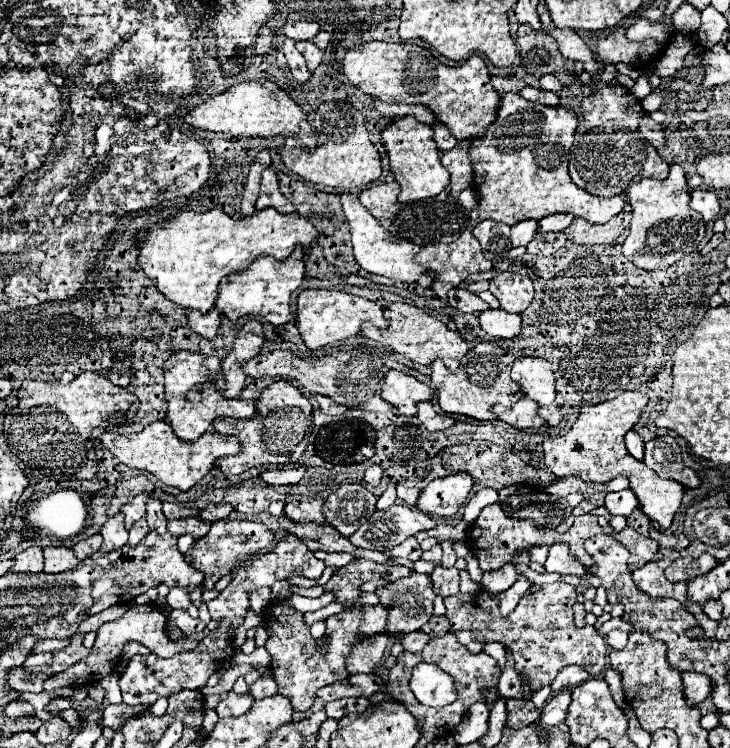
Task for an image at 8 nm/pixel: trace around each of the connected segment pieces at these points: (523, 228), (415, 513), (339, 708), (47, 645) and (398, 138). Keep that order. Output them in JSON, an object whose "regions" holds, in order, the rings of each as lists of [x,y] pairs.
{"regions":[[[[525,220],[521,224],[511,226],[511,244],[513,246],[527,246],[531,242],[531,236],[539,230],[537,220]]],[[[395,504],[383,512],[377,510],[371,520],[367,520],[367,524],[363,524],[349,540],[365,550],[387,552],[405,538],[435,526],[437,522],[429,514],[423,514],[417,508]]],[[[339,698],[333,702],[325,704],[325,712],[329,718],[341,720],[343,716],[351,714],[351,712],[363,712],[369,706],[367,698]]],[[[41,640],[39,644],[37,644],[37,652],[55,652],[55,650],[63,650],[65,646],[69,644],[69,640]]],[[[405,116],[405,118],[399,118],[393,124],[389,124],[381,132],[381,138],[383,138],[387,154],[389,154],[391,172],[395,174],[395,180],[401,186],[399,202],[415,202],[415,200],[431,198],[447,188],[449,172],[443,168],[441,160],[439,160],[439,150],[433,140],[433,128],[429,124],[421,124],[413,116]]]]}

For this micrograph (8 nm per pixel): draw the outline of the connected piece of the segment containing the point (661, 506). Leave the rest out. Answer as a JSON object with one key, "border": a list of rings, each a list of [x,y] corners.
{"border":[[[621,392],[613,400],[595,404],[595,406],[583,406],[579,412],[577,422],[565,436],[557,436],[543,442],[545,450],[545,466],[553,470],[557,478],[577,476],[583,482],[601,482],[613,480],[615,476],[625,476],[631,482],[631,490],[637,496],[641,510],[661,528],[669,528],[673,522],[673,516],[681,504],[683,498],[683,486],[675,480],[663,480],[659,478],[651,468],[647,468],[643,462],[635,460],[623,442],[623,436],[633,428],[637,422],[641,410],[647,404],[647,396],[643,392]]]}

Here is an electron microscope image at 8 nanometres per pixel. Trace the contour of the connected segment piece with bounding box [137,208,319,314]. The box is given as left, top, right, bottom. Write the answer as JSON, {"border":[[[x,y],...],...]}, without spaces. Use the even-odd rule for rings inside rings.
{"border":[[[213,208],[209,212],[179,212],[171,222],[153,226],[137,236],[139,264],[153,280],[157,290],[183,308],[209,312],[215,306],[219,282],[231,272],[247,268],[257,256],[273,256],[285,260],[295,246],[309,250],[319,238],[315,226],[299,214],[281,214],[275,208],[255,212],[253,216],[233,220],[225,212]]]}

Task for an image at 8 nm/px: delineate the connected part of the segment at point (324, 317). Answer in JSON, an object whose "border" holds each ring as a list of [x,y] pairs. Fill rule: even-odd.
{"border":[[[303,290],[297,296],[297,328],[305,346],[311,350],[355,336],[363,322],[373,322],[377,328],[385,328],[387,322],[383,320],[383,308],[377,302],[339,290]]]}

